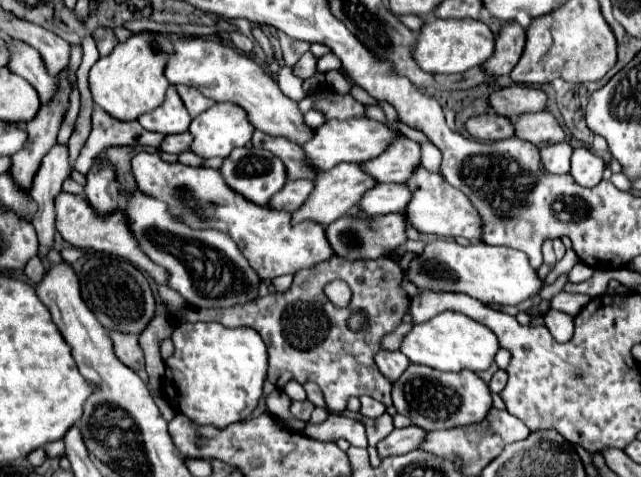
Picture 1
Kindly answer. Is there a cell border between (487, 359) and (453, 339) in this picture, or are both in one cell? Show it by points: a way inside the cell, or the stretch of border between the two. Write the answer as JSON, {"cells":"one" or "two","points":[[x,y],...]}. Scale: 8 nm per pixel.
{"cells":"one","points":[[475,347]]}

